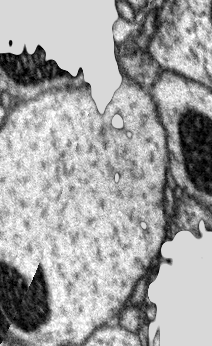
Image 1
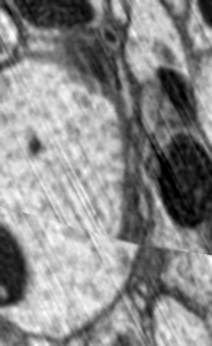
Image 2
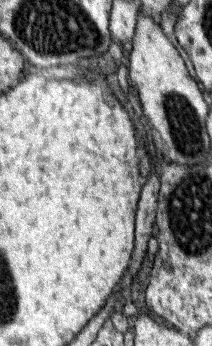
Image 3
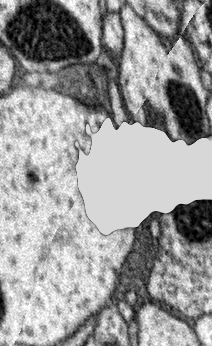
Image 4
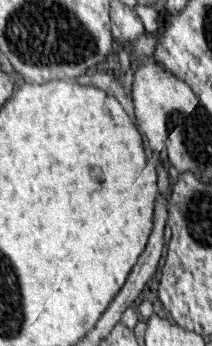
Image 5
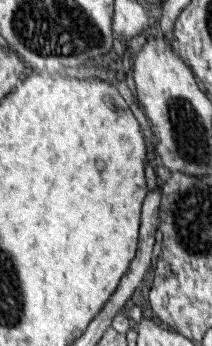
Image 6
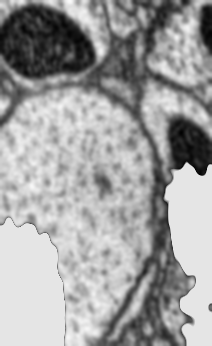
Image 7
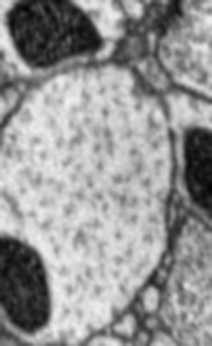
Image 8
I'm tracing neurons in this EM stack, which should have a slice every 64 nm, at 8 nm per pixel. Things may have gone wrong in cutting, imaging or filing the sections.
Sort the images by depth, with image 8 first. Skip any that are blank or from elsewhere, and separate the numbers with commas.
8, 1, 7, 5, 6, 3, 4, 2

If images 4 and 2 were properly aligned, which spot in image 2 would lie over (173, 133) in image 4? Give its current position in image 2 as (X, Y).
(165, 121)

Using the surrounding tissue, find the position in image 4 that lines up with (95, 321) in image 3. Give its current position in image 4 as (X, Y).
(102, 312)

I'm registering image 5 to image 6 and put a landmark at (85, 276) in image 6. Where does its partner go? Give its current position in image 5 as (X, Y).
(91, 268)

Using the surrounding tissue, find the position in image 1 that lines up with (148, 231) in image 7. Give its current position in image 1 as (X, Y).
(151, 214)

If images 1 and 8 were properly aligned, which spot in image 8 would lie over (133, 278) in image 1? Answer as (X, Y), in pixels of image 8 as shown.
(129, 284)

